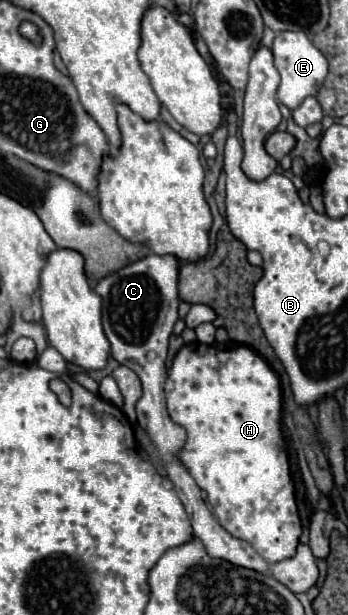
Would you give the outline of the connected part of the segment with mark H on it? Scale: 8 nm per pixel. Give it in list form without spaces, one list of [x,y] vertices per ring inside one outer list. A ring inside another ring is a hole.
[[[202,342],[184,344],[172,360],[164,390],[172,422],[180,424],[188,434],[186,444],[180,450],[180,460],[196,480],[198,488],[208,494],[212,512],[222,528],[232,536],[246,540],[270,564],[294,556],[300,544],[302,526],[288,456],[280,436],[280,382],[266,360],[246,346],[218,350]]]

